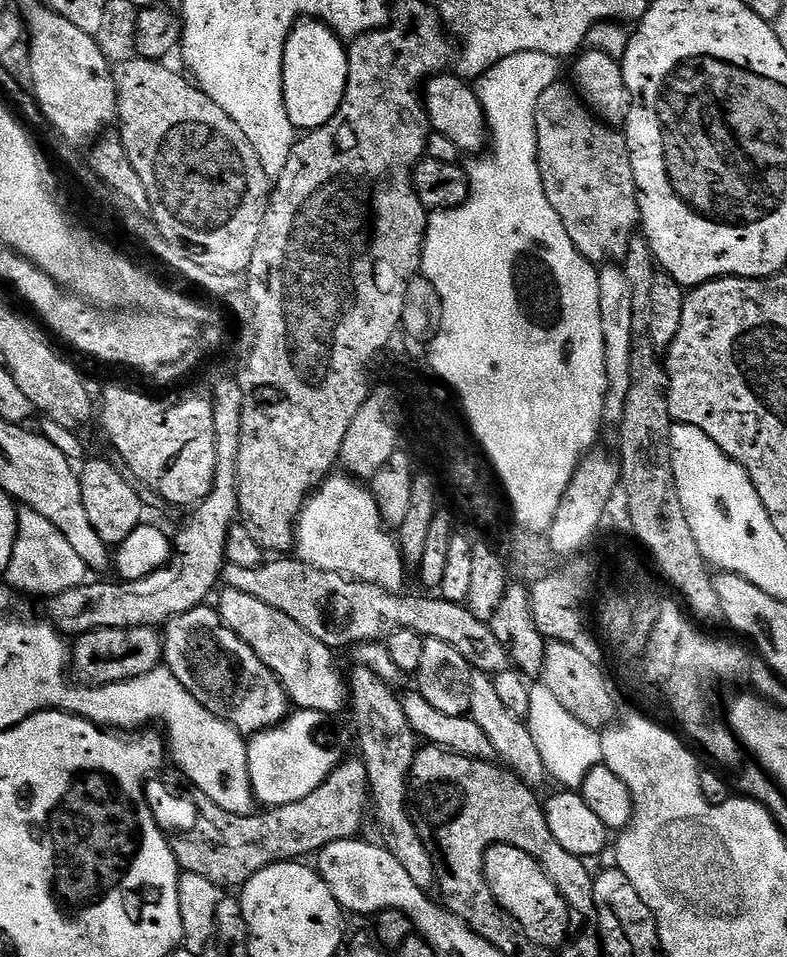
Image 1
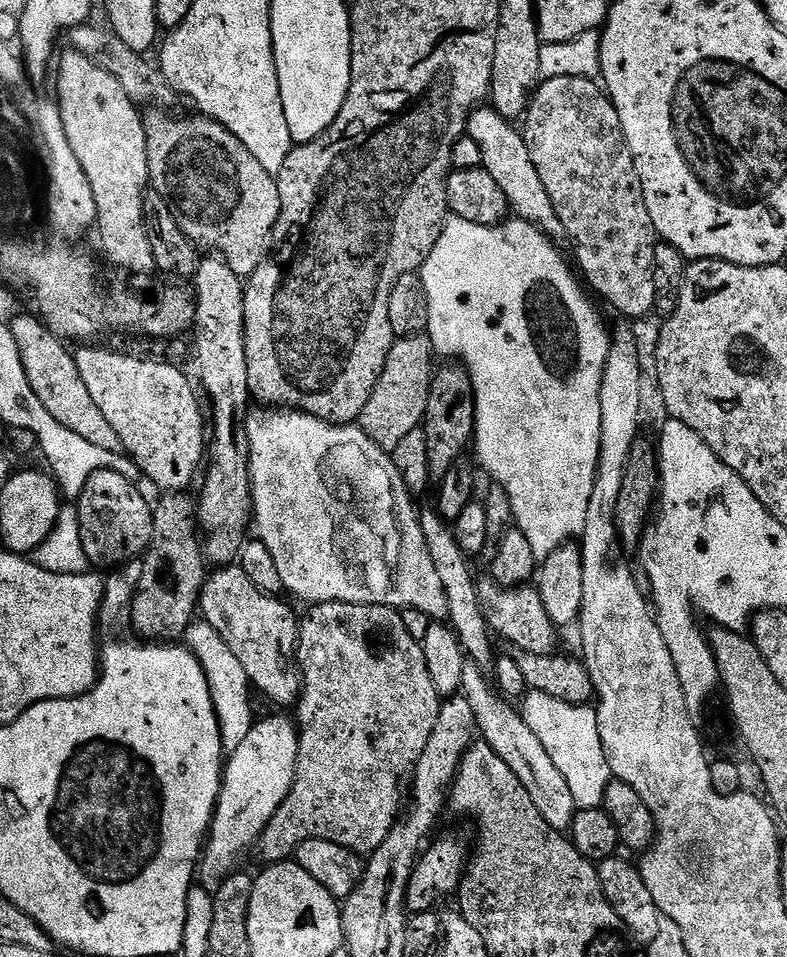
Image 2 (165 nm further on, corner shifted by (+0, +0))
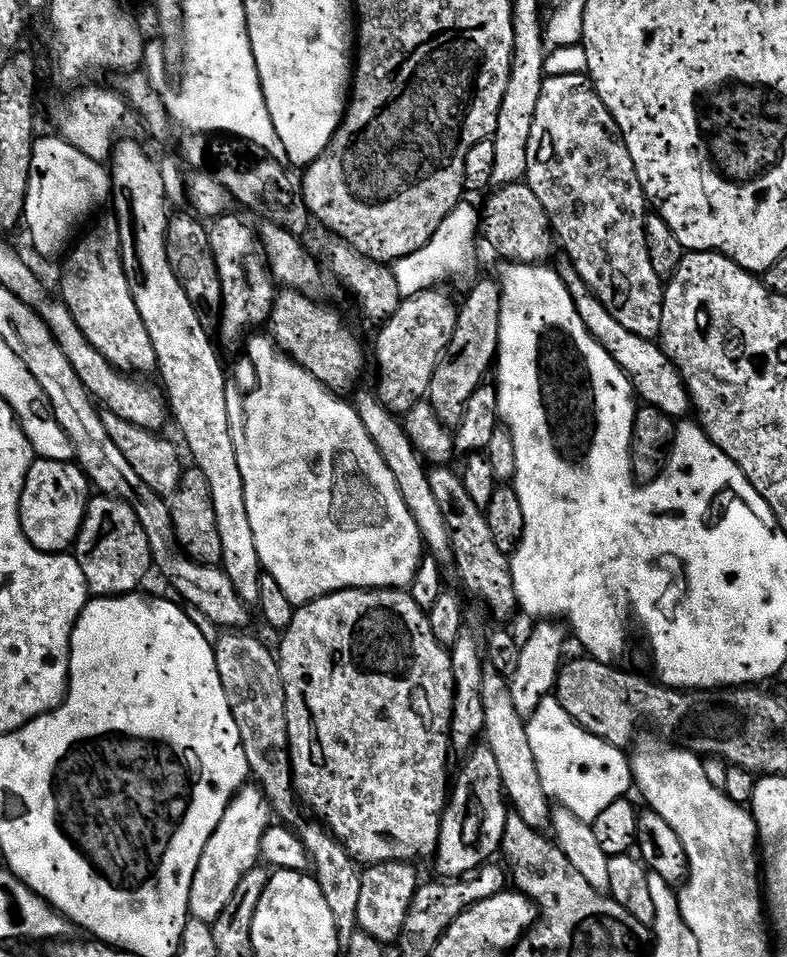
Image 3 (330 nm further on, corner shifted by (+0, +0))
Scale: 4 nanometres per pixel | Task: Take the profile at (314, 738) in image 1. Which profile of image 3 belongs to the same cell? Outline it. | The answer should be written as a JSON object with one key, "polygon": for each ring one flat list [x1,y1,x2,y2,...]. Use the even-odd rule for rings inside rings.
{"polygon":[[245,786,230,802,226,814,222,814,222,822,218,822,218,830,206,842,206,850,198,862,198,870,194,874,194,886,190,886,191,919,212,924,226,910,226,902,234,898,234,890,238,890,238,882,246,878,249,870,257,867,260,860,262,838,270,826,270,805,263,792,256,786]]}

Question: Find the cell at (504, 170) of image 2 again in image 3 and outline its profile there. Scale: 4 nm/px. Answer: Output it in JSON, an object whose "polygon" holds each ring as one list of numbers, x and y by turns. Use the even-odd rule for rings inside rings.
{"polygon":[[567,258,561,261,558,271,566,290,570,290,570,298,574,298,578,318,582,318,586,330,590,330,590,334,605,348,610,358,618,362,618,366,626,374,631,391,637,392,647,407,662,410,662,414,673,418,684,418,680,416,686,415,687,412,689,415,693,411,692,395,688,393,682,374,664,352,663,347,656,340,643,340,630,334,630,330,626,330,622,322,615,320,610,310,606,310,606,306,602,306,602,302,592,293,590,286,586,286,572,261]]}

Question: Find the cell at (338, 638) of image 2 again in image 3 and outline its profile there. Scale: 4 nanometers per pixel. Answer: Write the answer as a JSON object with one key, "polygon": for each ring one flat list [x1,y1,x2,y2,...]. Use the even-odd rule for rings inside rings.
{"polygon":[[351,588,342,590,334,594,326,594,309,604,302,604,296,608,294,618,290,626,283,629,278,647,278,659,280,662,280,673,282,674,282,686,286,690,286,722,288,723,288,737,290,738,290,754,292,755,292,781,296,787,296,795,299,803,305,809,312,808,312,812,317,821,323,824,329,832,335,836,337,842,350,853,353,860,361,866,371,866,373,864,392,864,395,860,405,862,416,862,419,856,435,857,436,847,440,841,440,823,444,817,444,807,448,805,450,795,450,776,448,780,448,756,450,757,450,736,452,730,452,711,454,710,454,670,452,669,452,653,445,645,434,638,430,630,427,611,423,610,414,602,408,590,397,590,395,588]]}

